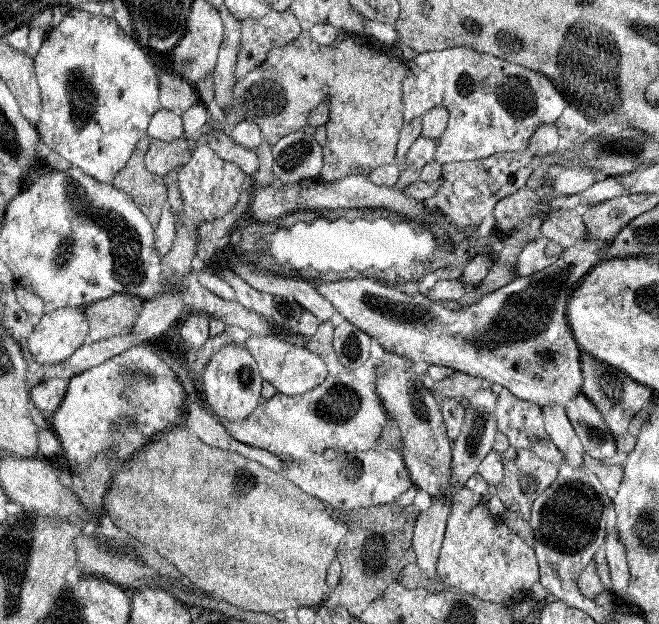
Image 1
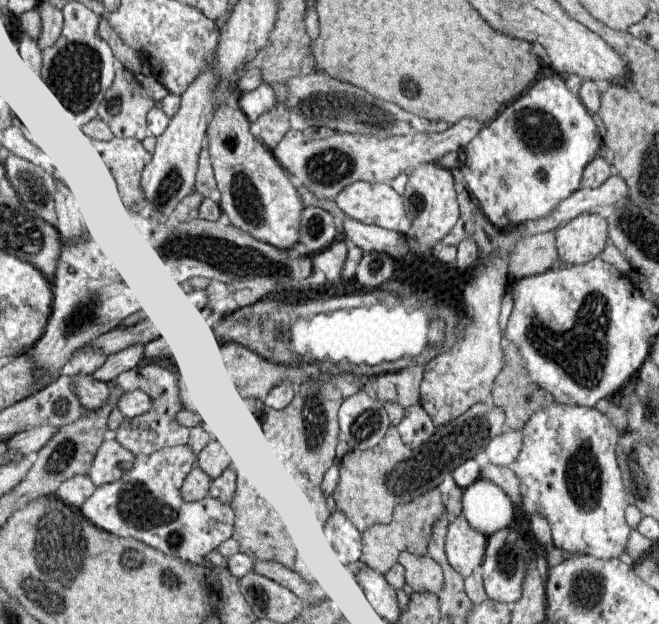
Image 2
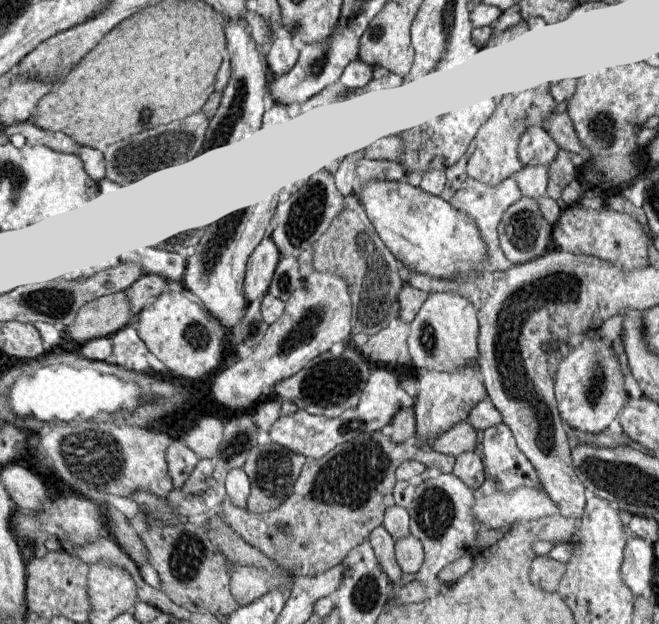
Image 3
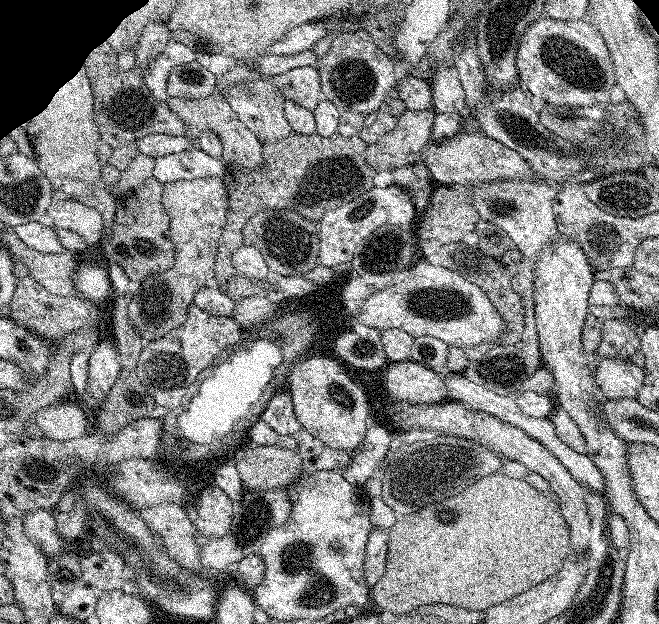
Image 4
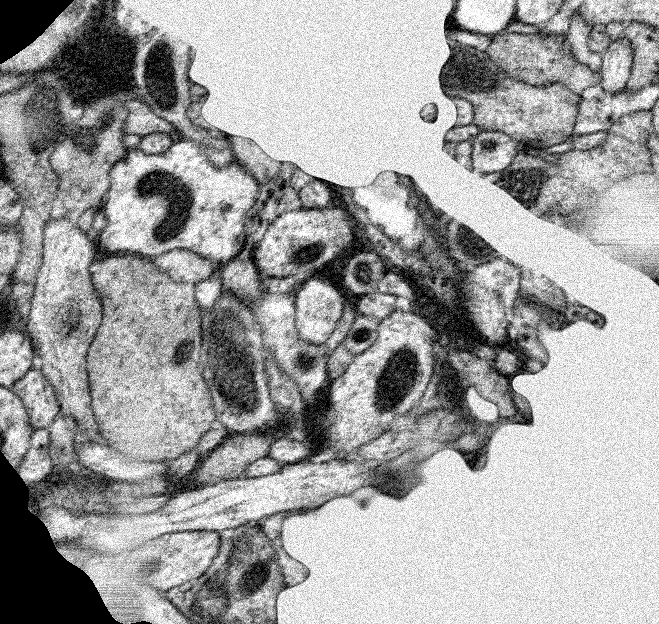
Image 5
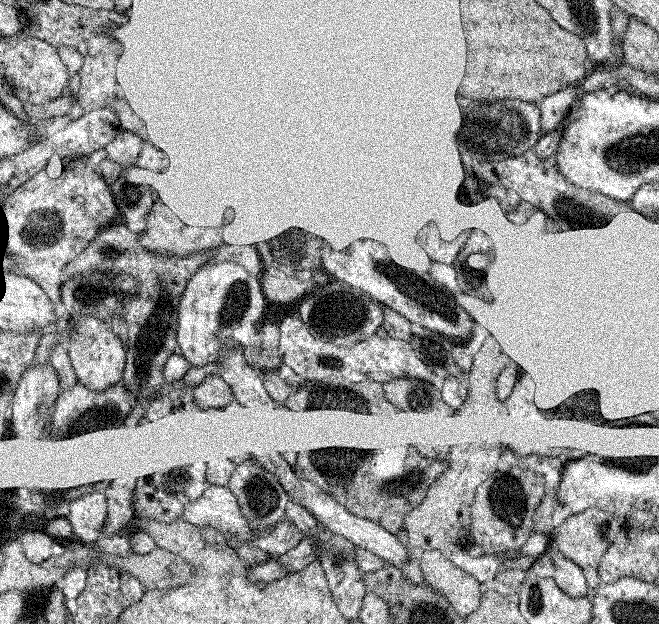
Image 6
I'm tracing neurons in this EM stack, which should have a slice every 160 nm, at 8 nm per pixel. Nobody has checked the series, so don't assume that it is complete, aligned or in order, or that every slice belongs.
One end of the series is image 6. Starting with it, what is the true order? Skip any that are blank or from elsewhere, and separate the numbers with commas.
6, 3, 4, 5, 2, 1

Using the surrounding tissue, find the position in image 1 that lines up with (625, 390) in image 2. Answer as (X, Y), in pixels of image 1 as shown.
(35, 170)

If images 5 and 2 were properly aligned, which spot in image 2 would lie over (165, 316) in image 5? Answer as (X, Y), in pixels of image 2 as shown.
(455, 86)

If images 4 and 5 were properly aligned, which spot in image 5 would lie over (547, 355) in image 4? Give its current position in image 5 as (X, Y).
(329, 459)

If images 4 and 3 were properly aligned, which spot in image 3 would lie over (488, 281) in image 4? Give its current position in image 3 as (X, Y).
(373, 281)

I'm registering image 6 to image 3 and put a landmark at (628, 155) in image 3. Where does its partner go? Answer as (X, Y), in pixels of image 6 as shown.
(18, 130)

